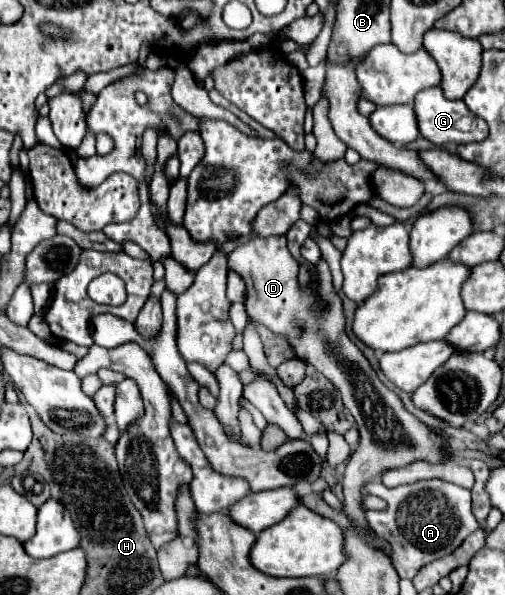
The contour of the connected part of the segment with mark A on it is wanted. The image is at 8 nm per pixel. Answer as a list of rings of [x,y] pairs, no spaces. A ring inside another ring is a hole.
[[[420,480],[416,484],[396,488],[384,488],[378,482],[374,486],[380,486],[380,490],[374,492],[388,502],[388,508],[382,512],[368,510],[366,518],[372,532],[376,536],[384,536],[384,540],[392,544],[392,564],[400,578],[414,578],[424,564],[450,554],[466,536],[480,528],[470,508],[470,490],[456,484],[442,480]],[[398,520],[402,520],[402,528],[398,526]]]

